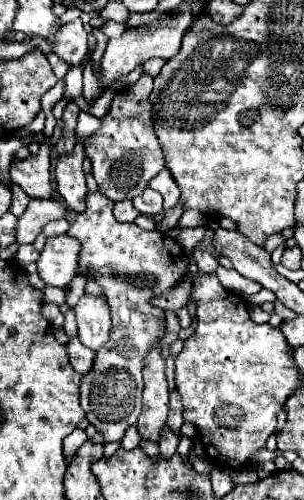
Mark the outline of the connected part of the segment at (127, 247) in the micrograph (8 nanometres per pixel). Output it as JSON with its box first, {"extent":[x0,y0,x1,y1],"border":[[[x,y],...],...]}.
{"extent":[70,193,186,441],"border":[[[88,193],[86,195],[86,211],[80,213],[74,223],[70,225],[70,235],[82,243],[80,253],[80,275],[88,279],[88,269],[94,279],[100,283],[110,311],[112,311],[112,329],[108,343],[98,349],[94,355],[92,369],[80,381],[80,405],[86,413],[86,419],[104,435],[104,441],[122,441],[126,429],[138,421],[142,411],[142,357],[146,357],[148,349],[162,339],[162,325],[164,325],[164,311],[150,305],[154,295],[162,295],[176,287],[186,273],[186,253],[184,249],[160,231],[146,231],[134,223],[120,223],[112,215],[114,203],[102,193]]]}

